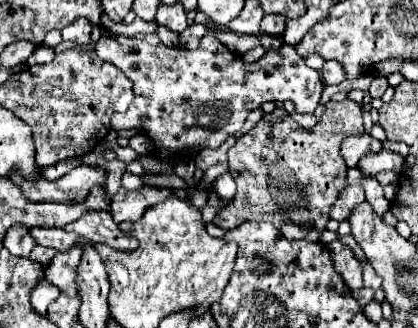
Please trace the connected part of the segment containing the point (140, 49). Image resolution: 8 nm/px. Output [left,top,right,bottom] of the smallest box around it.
[96,30,324,160]

